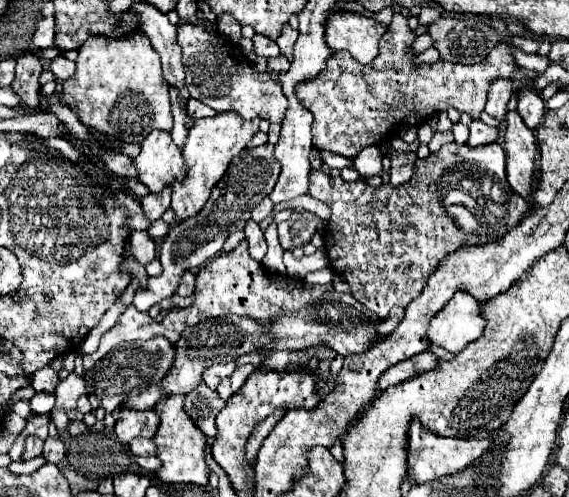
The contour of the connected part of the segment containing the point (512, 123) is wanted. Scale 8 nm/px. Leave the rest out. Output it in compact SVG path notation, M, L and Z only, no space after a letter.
M513 109L507 111L507 131L505 131L505 153L507 153L507 179L513 191L523 197L531 195L533 163L537 139L529 127L525 127L521 115Z

